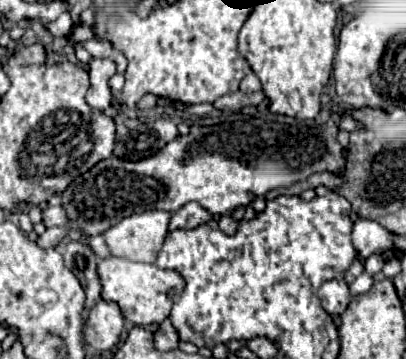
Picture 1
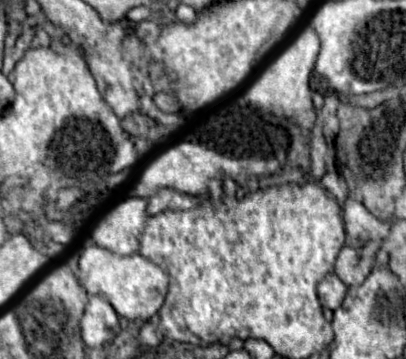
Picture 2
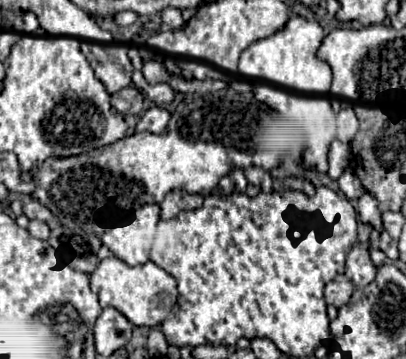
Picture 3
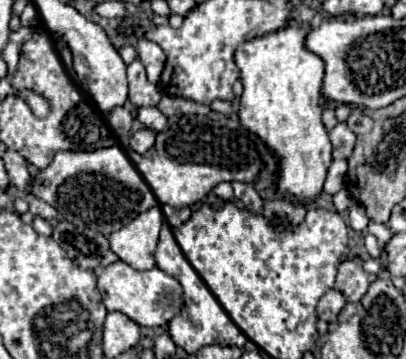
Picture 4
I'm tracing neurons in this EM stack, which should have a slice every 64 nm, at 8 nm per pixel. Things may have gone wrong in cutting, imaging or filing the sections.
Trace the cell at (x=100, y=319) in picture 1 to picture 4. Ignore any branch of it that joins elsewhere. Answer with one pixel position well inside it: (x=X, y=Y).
(x=121, y=333)

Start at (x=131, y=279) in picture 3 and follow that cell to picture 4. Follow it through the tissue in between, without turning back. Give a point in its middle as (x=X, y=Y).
(x=147, y=295)

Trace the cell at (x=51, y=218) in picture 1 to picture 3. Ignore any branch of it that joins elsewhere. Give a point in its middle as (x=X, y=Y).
(x=34, y=208)

